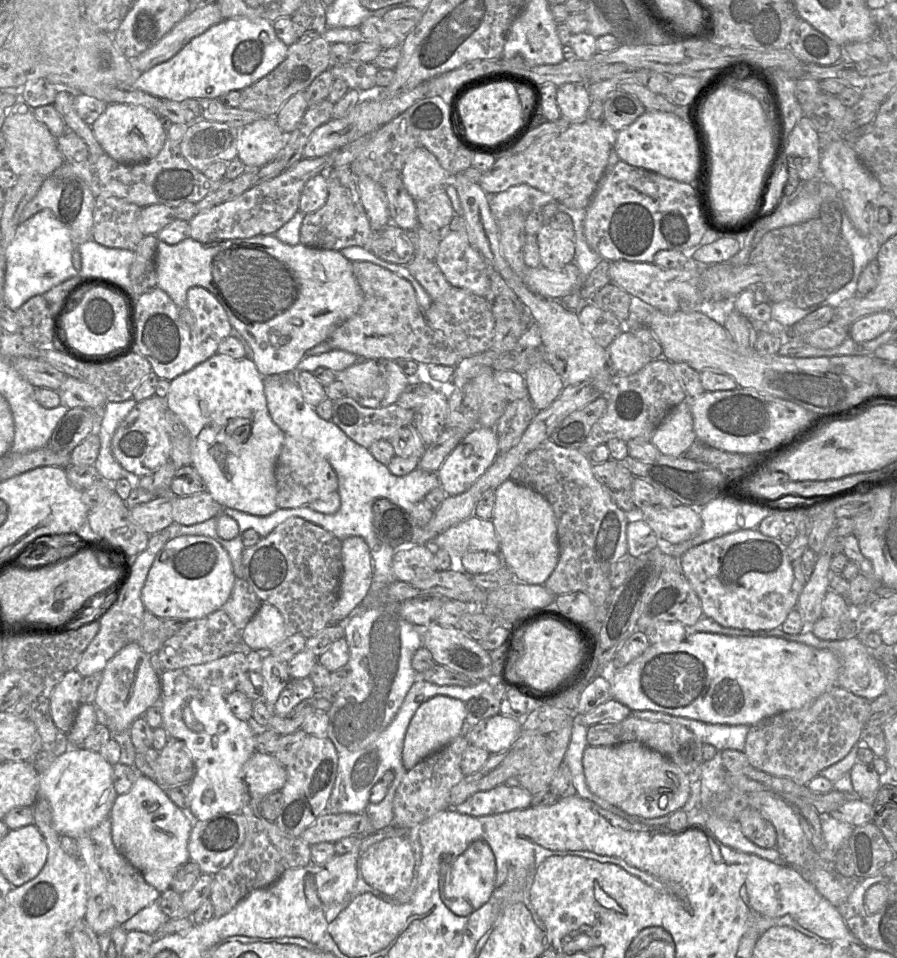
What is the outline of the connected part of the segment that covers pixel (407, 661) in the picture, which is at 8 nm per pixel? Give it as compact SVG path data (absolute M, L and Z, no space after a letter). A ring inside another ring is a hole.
M395 602L395 603L387 604L381 607L364 609L362 611L358 609L350 616L348 620L346 620L346 622L344 623L344 639L346 640L349 647L350 656L349 656L349 661L347 663L347 665L349 666L349 675L343 687L335 694L331 708L326 712L329 719L327 737L332 741L332 743L334 744L338 752L337 776L336 776L331 794L328 799L326 812L331 814L364 813L370 820L371 832L379 831L393 824L393 799L394 799L397 787L401 783L401 780L407 771L404 768L402 763L402 750L404 745L404 739L405 739L405 735L406 735L406 731L409 726L409 723L413 715L417 711L417 709L424 702L426 702L427 700L437 695L448 696L451 698L459 699L463 702L467 702L468 700L474 697L477 697L481 695L482 693L490 690L493 685L499 683L497 676L493 675L493 662L492 662L492 675L490 678L486 680L482 680L482 681L476 681L474 684L470 686L466 686L466 687L441 686L441 685L436 685L427 681L416 679L416 672L414 671L412 667L412 657L414 653L422 646L422 630L424 628L418 628L414 626L413 624L404 620L399 612L400 604L401 602ZM388 770L392 770L394 772L394 779L387 788L386 796L381 802L377 804L369 803L370 790L377 782L381 780L384 773L387 772Z

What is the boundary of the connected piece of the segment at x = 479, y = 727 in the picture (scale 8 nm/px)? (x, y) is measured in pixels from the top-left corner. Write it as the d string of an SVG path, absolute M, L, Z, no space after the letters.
M497 714L471 727L463 737L466 737L471 745L495 754L508 749L520 734L521 720Z

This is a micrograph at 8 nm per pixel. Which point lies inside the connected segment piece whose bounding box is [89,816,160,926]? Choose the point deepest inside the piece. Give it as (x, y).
(129, 892)

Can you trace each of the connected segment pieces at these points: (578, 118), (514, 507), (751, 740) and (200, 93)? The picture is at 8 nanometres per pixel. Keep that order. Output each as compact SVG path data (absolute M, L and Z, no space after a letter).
M567 83L557 88L557 104L561 117L570 124L581 123L587 119L591 98L585 84Z
M512 479L503 482L495 490L493 522L503 564L516 580L527 584L545 585L557 566L559 547L557 524L549 502L533 489Z
M834 686L802 708L779 712L751 725L743 752L750 766L807 785L860 742L870 704L868 699Z
M229 18L193 38L169 60L139 74L132 86L160 99L218 100L230 91L242 91L274 70L287 56L288 46L276 35L273 22L261 18Z

